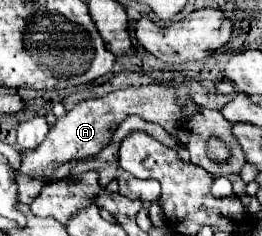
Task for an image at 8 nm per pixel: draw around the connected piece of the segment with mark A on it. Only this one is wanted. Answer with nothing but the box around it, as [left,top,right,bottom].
[16,85,246,177]

